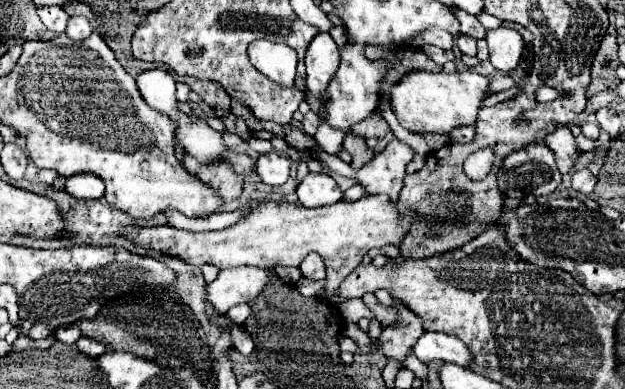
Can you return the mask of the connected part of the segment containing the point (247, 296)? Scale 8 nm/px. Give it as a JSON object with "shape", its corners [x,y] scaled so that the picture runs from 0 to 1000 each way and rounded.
{"shape":[[[400,681],[355,692],[333,733],[333,774],[352,810],[362,810],[368,789],[406,774],[422,748],[422,733],[429,733],[429,712],[435,712],[432,692]]]}

